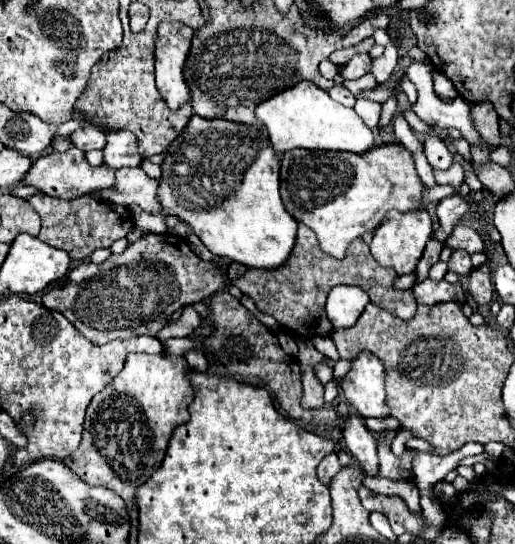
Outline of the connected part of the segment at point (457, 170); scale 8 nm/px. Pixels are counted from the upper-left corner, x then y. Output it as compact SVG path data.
M454 162L448 172L434 170L434 178L436 178L436 184L448 184L448 186L452 186L452 188L456 190L456 194L458 194L460 186L462 186L462 182L464 182L464 168L462 168L462 164L456 164L456 162Z

